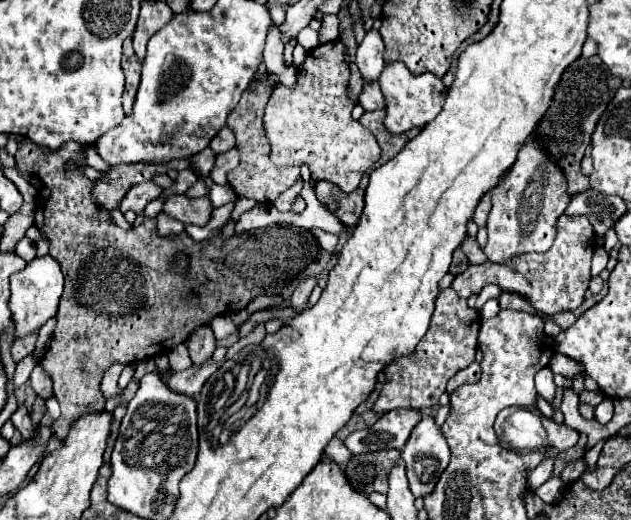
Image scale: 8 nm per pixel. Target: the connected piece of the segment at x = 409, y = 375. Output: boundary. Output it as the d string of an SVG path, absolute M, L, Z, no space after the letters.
M442 289L436 299L436 309L432 313L432 321L428 333L422 337L416 351L408 357L398 357L388 363L384 369L386 381L382 391L372 407L372 413L382 415L392 409L402 407L418 407L426 409L438 403L440 395L446 391L446 383L460 369L474 363L474 355L478 349L478 333L480 333L480 313L468 307L466 299L460 299L452 289Z

